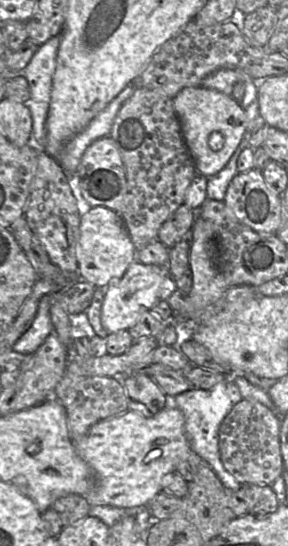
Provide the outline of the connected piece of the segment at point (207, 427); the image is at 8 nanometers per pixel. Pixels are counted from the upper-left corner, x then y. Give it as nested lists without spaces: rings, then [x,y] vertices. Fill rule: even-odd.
[[[225,375],[225,381],[214,385],[209,390],[191,389],[171,398],[171,403],[183,414],[185,420],[185,432],[192,452],[199,456],[200,460],[209,464],[215,471],[223,486],[228,490],[240,490],[239,483],[223,466],[220,459],[218,432],[220,424],[232,407],[241,401],[243,397],[236,385],[234,378]]]

